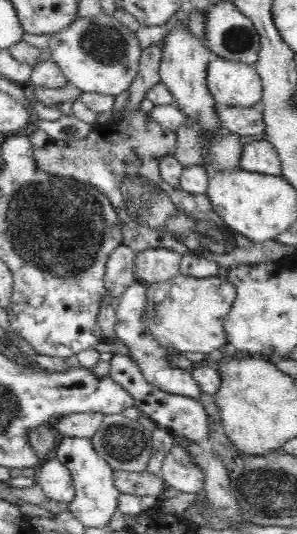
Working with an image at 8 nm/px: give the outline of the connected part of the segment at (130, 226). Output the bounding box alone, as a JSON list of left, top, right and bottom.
[34,44,224,256]

